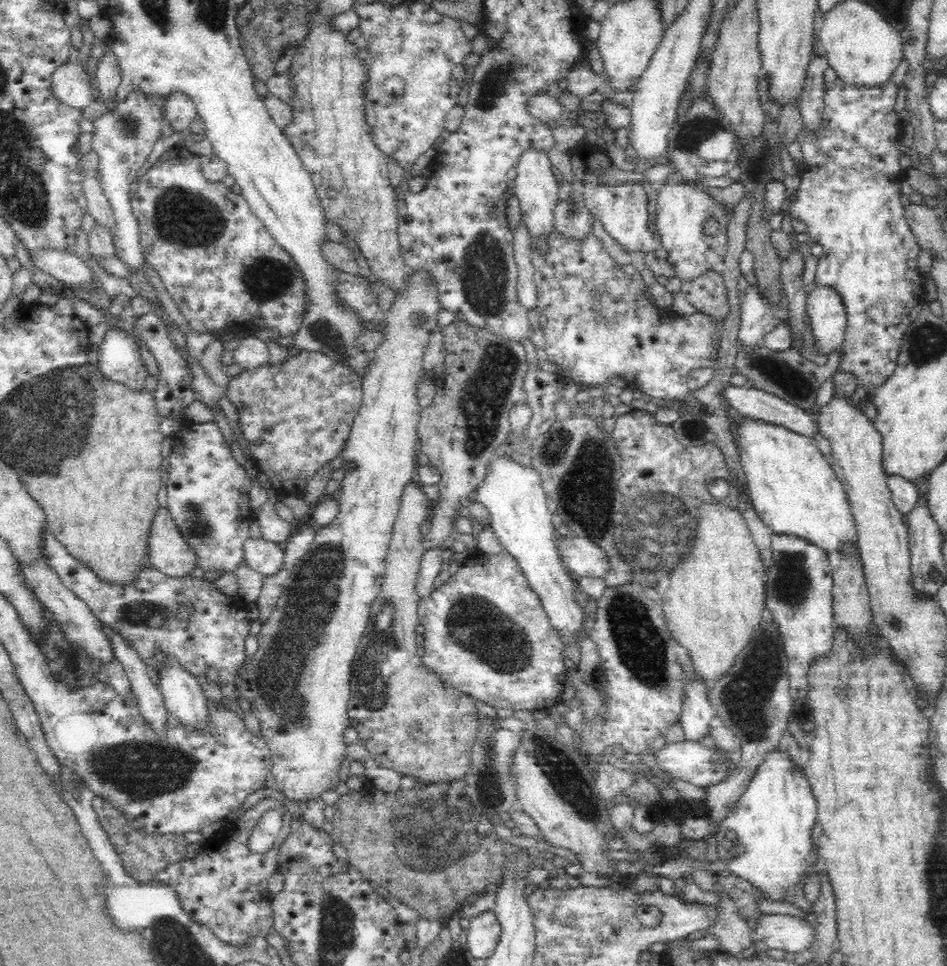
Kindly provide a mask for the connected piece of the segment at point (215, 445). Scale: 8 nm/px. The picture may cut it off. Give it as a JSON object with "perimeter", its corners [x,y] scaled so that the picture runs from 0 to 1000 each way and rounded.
{"perimeter":[[[224,435],[220,437],[195,437],[190,441],[190,444],[182,448],[182,468],[180,472],[175,475],[175,479],[180,478],[180,487],[177,488],[177,501],[175,501],[175,526],[178,528],[178,531],[182,533],[184,543],[186,545],[186,550],[190,553],[192,560],[194,560],[194,565],[199,570],[203,570],[205,575],[205,588],[213,590],[213,592],[228,592],[228,594],[234,594],[234,592],[245,592],[247,589],[257,586],[257,576],[256,576],[256,563],[258,559],[261,559],[264,556],[263,553],[263,542],[269,536],[267,533],[268,530],[264,526],[264,513],[263,513],[263,490],[265,486],[256,484],[250,480],[249,476],[244,471],[242,463],[232,448],[232,444],[229,440],[224,438]]]}

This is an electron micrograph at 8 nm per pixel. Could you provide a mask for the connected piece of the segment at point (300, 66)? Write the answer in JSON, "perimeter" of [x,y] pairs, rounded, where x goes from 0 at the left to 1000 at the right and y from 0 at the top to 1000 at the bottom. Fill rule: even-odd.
{"perimeter":[[[327,19],[327,21],[329,21],[331,25],[331,29],[327,30],[327,37],[325,37],[325,40],[320,41],[317,49],[314,49],[309,62],[306,64],[306,68],[304,68],[304,71],[302,72],[304,73],[302,75],[302,79],[306,81],[308,89],[310,89],[310,95],[308,95],[307,107],[306,101],[304,101],[307,124],[305,128],[302,128],[297,133],[297,137],[299,138],[299,141],[306,146],[306,149],[310,152],[310,155],[317,163],[319,170],[322,172],[322,175],[327,179],[347,229],[360,236],[365,246],[374,253],[375,259],[377,259],[377,262],[381,265],[385,274],[389,275],[390,280],[394,283],[393,288],[398,304],[401,305],[403,302],[410,300],[410,302],[416,304],[418,310],[424,306],[435,307],[432,306],[432,302],[436,299],[436,290],[434,290],[434,287],[437,286],[437,282],[435,282],[435,278],[431,276],[431,272],[427,267],[427,262],[422,253],[419,198],[414,194],[414,192],[412,192],[409,184],[410,173],[408,171],[408,165],[403,163],[403,158],[401,158],[399,152],[395,152],[395,148],[393,148],[393,146],[391,146],[392,144],[386,140],[385,129],[383,126],[382,111],[380,111],[380,100],[378,100],[380,99],[380,90],[378,90],[380,84],[378,83],[384,79],[384,76],[382,76],[383,71],[381,70],[381,66],[375,63],[375,58],[373,58],[373,54],[371,54],[369,35],[346,31],[346,25],[351,23],[348,21],[337,21],[337,19]]]}

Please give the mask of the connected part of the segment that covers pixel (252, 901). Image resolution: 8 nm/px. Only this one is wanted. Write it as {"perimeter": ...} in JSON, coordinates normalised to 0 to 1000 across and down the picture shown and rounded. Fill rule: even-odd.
{"perimeter":[[[278,826],[262,837],[253,849],[241,850],[218,871],[206,888],[177,892],[173,899],[165,901],[163,909],[180,916],[188,924],[196,946],[219,959],[232,974],[251,976],[254,973],[253,965],[280,969],[288,954],[287,925],[283,911],[287,905],[295,903],[297,878],[308,854],[308,844],[300,830],[294,826]],[[281,836],[293,836],[299,843],[300,862],[289,878],[278,886],[270,886],[262,882],[261,867],[268,851]]]}

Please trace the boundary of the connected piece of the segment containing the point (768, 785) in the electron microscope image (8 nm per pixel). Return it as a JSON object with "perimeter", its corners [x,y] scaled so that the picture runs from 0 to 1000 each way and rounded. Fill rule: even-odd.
{"perimeter":[[[822,776],[811,780],[773,841],[760,851],[754,863],[775,860],[787,878],[775,890],[757,893],[760,902],[769,902],[790,913],[801,930],[849,942],[854,935],[848,917],[853,903],[860,901],[855,900],[855,882],[863,841],[851,806],[845,795],[838,793],[828,780]]]}

